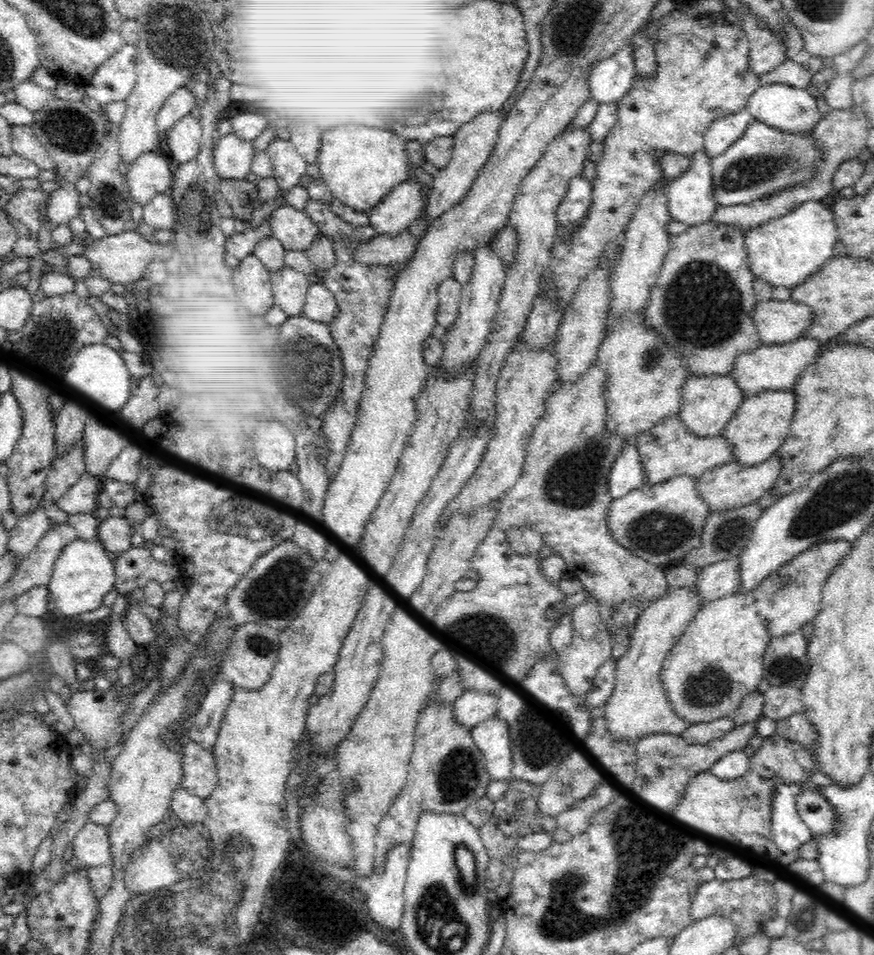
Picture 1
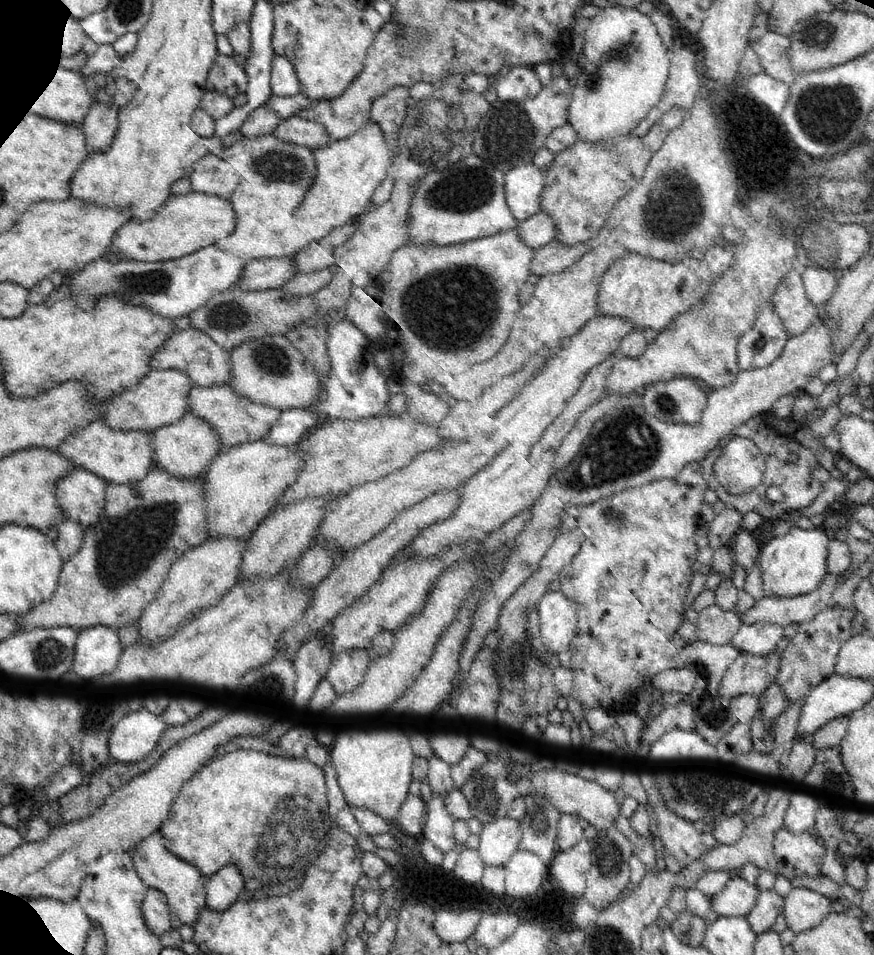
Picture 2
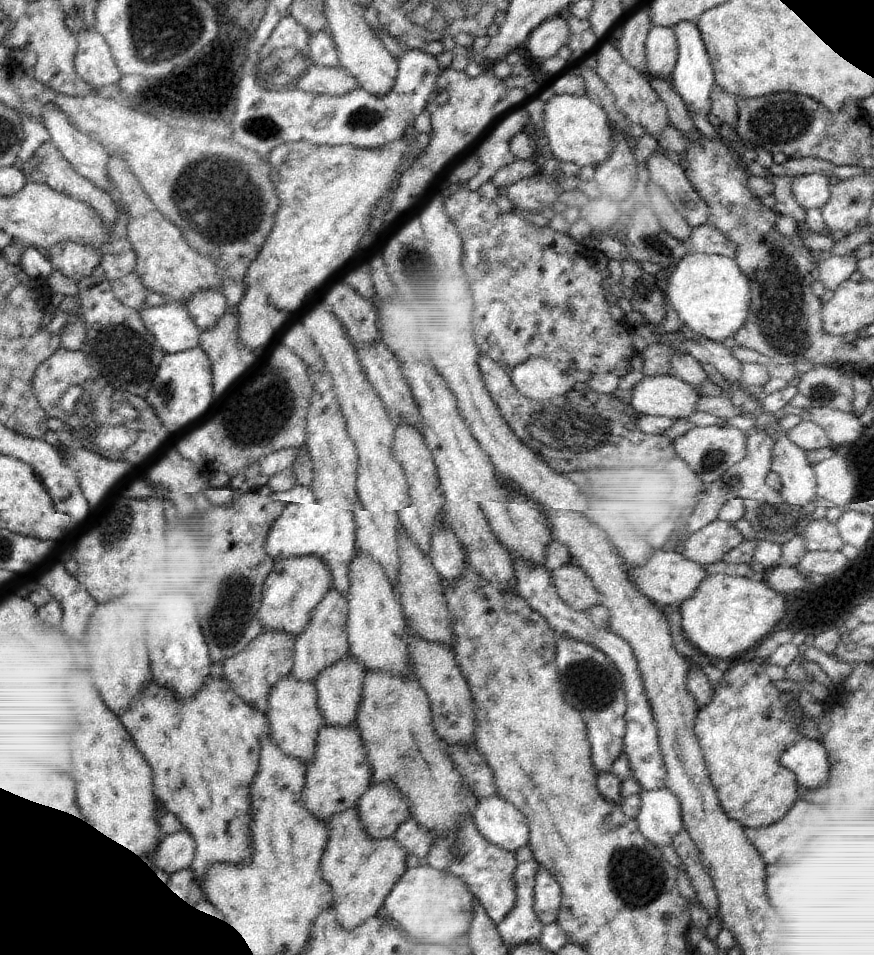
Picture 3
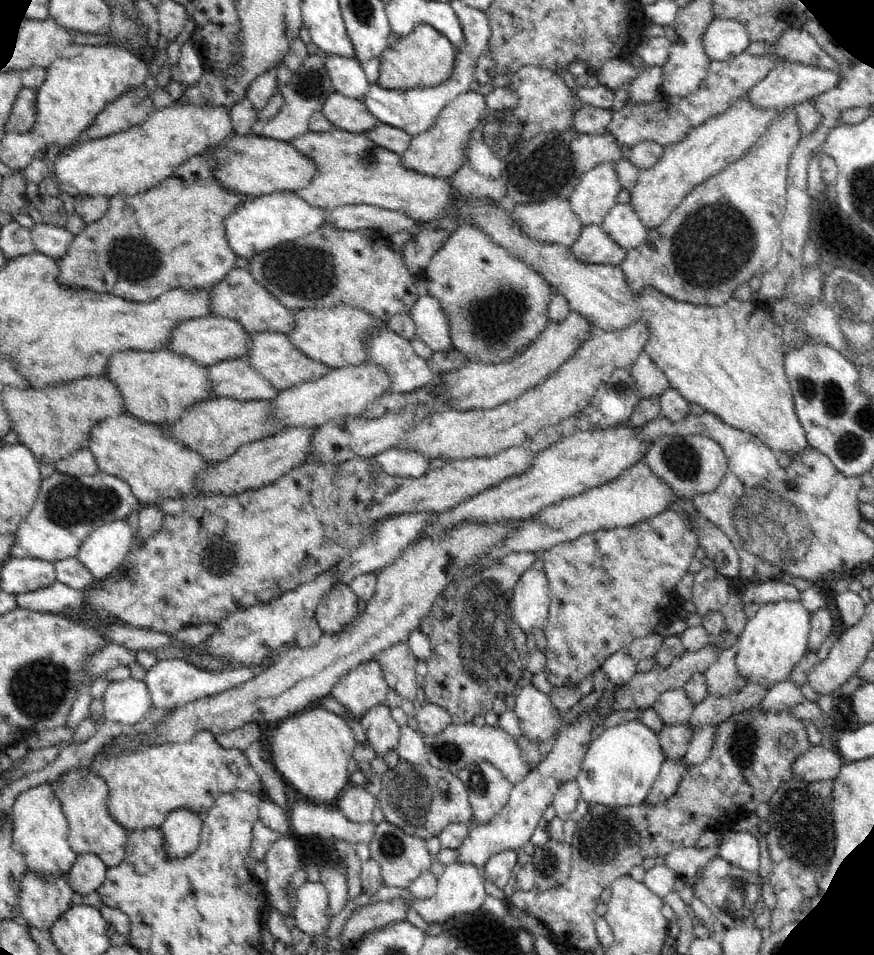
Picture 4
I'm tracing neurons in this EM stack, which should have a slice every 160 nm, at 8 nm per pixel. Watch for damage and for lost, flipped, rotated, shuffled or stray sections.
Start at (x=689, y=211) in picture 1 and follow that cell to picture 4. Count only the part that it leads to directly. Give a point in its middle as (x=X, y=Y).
(x=103, y=550)

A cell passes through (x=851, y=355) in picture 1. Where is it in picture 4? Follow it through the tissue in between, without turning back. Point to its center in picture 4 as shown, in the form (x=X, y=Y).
(x=172, y=235)

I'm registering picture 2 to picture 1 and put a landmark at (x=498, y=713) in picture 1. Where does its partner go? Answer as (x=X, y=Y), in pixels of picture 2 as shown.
(x=493, y=226)

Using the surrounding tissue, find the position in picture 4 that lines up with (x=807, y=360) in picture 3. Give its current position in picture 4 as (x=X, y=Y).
(x=575, y=858)

